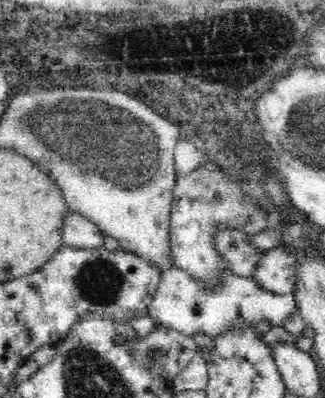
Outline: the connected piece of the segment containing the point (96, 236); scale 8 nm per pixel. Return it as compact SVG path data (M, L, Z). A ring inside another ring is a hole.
M68 212L63 221L62 242L76 248L100 248L104 244L104 233L84 216Z

